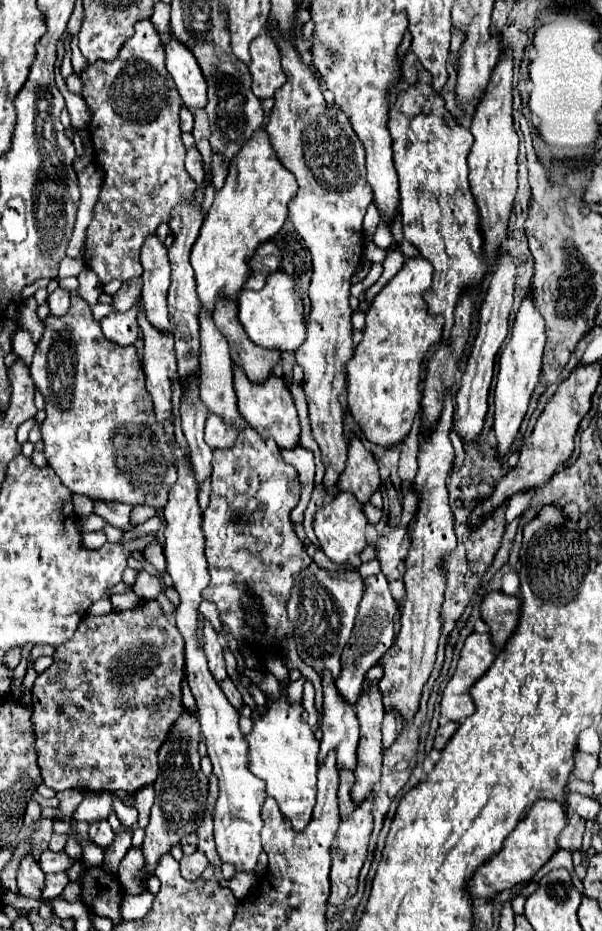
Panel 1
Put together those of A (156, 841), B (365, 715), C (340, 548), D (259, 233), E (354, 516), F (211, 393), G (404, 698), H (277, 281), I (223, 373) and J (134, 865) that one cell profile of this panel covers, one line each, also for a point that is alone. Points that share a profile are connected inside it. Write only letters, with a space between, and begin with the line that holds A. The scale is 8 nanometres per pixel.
A
B
C E
D
F I
G
H
J

